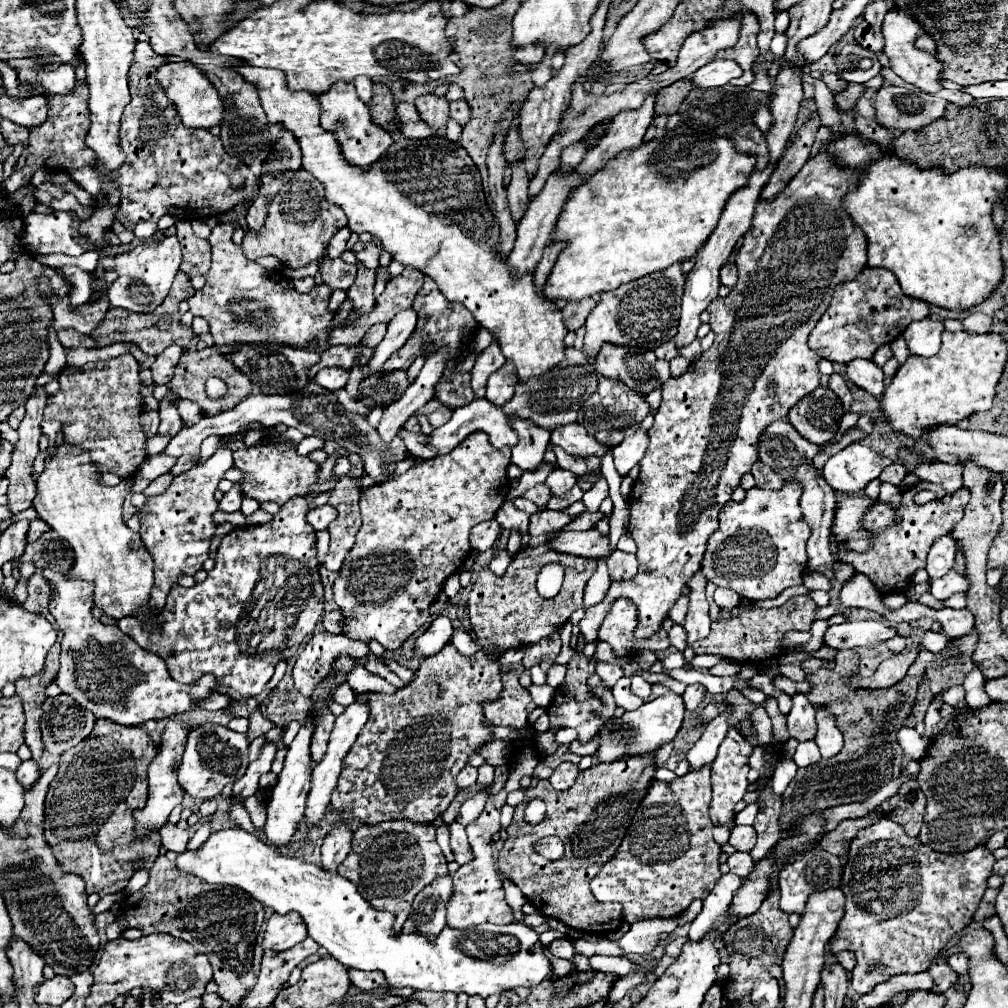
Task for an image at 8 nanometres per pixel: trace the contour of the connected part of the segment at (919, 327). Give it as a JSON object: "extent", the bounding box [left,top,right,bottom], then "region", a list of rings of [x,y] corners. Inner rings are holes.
{"extent":[902,318,944,358],"region":[[[926,318],[926,320],[910,324],[904,330],[902,336],[904,336],[904,340],[910,348],[910,354],[928,358],[928,356],[934,356],[938,352],[942,332],[944,332],[944,322],[942,320]]]}

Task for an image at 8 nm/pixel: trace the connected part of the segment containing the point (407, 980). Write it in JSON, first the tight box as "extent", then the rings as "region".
{"extent":[176,828,552,998],"region":[[[228,828],[212,832],[210,838],[196,850],[184,850],[176,856],[176,866],[182,872],[194,874],[208,884],[228,884],[234,888],[240,888],[248,892],[254,900],[258,900],[262,906],[272,908],[278,914],[298,912],[302,922],[306,924],[308,936],[314,938],[320,946],[328,950],[332,958],[336,958],[346,968],[356,970],[380,970],[386,976],[388,990],[396,988],[414,988],[418,990],[438,990],[438,992],[466,992],[466,994],[478,994],[482,998],[488,998],[490,994],[502,994],[504,990],[514,990],[520,986],[532,988],[538,986],[548,978],[552,972],[552,964],[542,952],[542,942],[538,940],[538,934],[520,922],[512,922],[508,926],[496,926],[496,924],[480,924],[476,928],[468,930],[452,930],[444,928],[440,936],[434,942],[428,942],[420,934],[396,934],[392,932],[394,916],[390,912],[382,912],[372,908],[356,890],[356,886],[342,878],[340,874],[324,872],[316,864],[300,862],[298,858],[284,856],[278,852],[278,848],[272,848],[264,840],[256,840],[252,834],[248,834],[242,828]]]}

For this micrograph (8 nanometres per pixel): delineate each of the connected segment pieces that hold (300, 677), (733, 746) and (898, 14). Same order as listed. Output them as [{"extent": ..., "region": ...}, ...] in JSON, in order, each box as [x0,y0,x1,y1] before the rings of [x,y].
[{"extent":[292,634,368,696],"region":[[[314,634],[294,664],[292,676],[296,690],[310,696],[312,688],[328,674],[330,662],[334,662],[338,654],[350,652],[354,658],[362,658],[364,648],[368,648],[364,642],[344,638],[342,634]]]},{"extent":[710,726,752,828],"region":[[[732,726],[724,738],[724,742],[718,748],[718,756],[712,762],[712,802],[710,802],[710,820],[714,826],[732,828],[734,826],[734,806],[744,798],[750,782],[748,782],[748,758],[752,754],[752,744],[748,738],[740,732],[740,728]]]},{"extent":[882,8,944,94],"region":[[[890,8],[888,14],[884,16],[882,22],[882,36],[884,36],[884,54],[890,60],[890,68],[908,84],[920,88],[926,94],[936,94],[940,92],[942,86],[942,68],[944,64],[938,60],[936,54],[926,52],[926,50],[918,50],[914,46],[916,38],[924,32],[924,28],[920,26],[920,22],[916,22],[912,16],[908,16],[906,12],[902,12],[900,8]]]}]

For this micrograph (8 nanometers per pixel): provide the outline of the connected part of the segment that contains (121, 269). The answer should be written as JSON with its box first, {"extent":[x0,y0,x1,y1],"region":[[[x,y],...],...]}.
{"extent":[94,236,182,312],"region":[[[166,236],[160,242],[138,244],[136,248],[116,256],[102,256],[98,260],[94,274],[100,274],[102,270],[112,270],[118,274],[118,278],[106,288],[106,296],[114,308],[126,308],[132,312],[154,312],[156,306],[162,304],[164,296],[168,294],[172,280],[180,268],[180,262],[182,262],[182,246],[178,238]]]}

